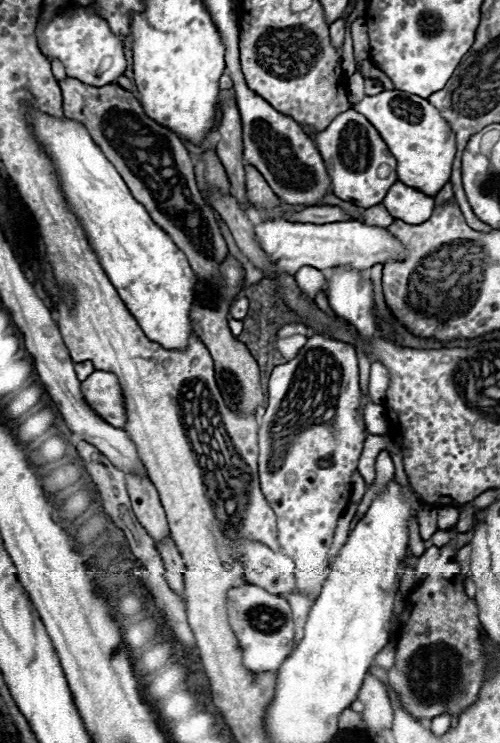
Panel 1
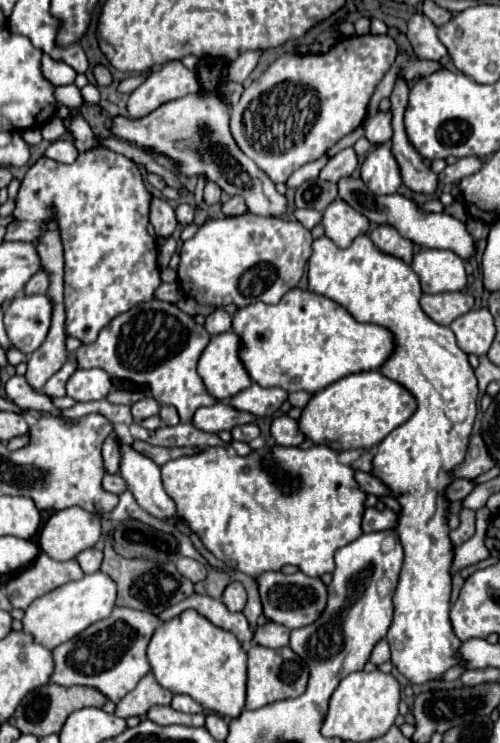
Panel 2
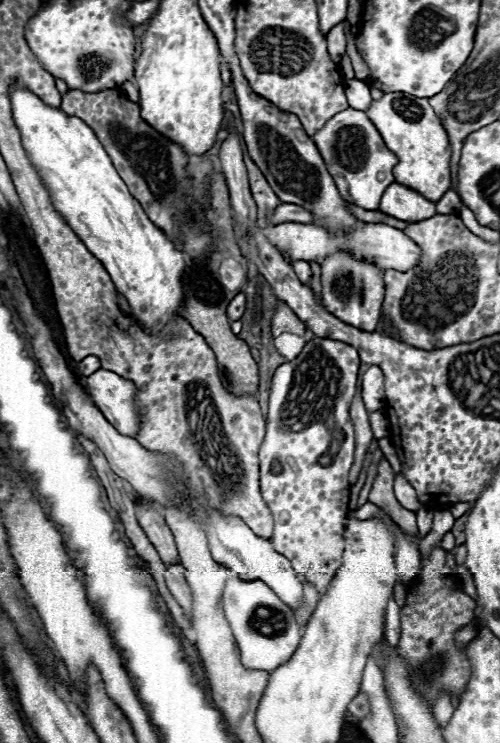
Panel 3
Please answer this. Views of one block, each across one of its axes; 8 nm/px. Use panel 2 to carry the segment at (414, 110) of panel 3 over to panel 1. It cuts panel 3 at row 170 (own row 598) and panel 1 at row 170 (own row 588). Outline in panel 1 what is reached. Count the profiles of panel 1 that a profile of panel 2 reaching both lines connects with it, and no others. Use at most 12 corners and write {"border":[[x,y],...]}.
{"border":[[402,90],[354,108],[396,156],[400,182],[436,196],[456,140],[428,100]]}

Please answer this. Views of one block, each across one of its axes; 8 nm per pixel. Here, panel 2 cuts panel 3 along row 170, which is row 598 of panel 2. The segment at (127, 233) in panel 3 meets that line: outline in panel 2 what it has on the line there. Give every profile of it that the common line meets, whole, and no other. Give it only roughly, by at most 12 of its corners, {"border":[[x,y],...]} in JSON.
{"border":[[104,572],[36,598],[22,624],[54,650],[116,606]]}

